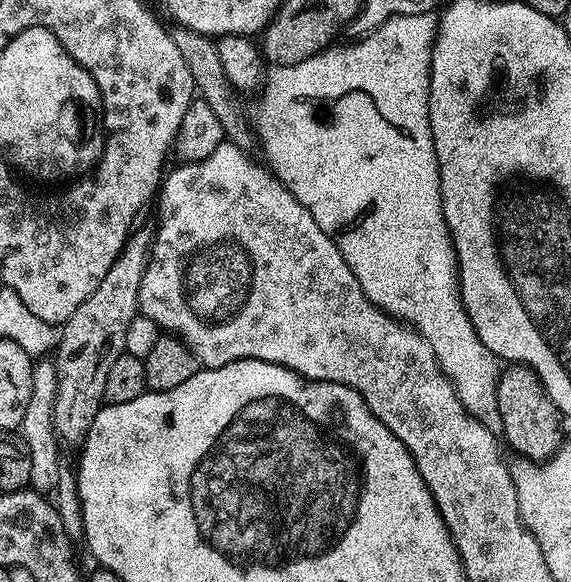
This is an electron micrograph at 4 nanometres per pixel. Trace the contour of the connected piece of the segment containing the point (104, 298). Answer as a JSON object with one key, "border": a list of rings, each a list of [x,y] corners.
{"border":[[[137,227],[129,236],[112,270],[104,274],[104,282],[61,325],[52,363],[56,370],[54,399],[54,430],[63,445],[81,449],[86,435],[92,430],[96,414],[104,407],[104,381],[116,358],[127,351],[126,331],[134,316],[139,315],[138,294],[152,243],[151,229]]]}

